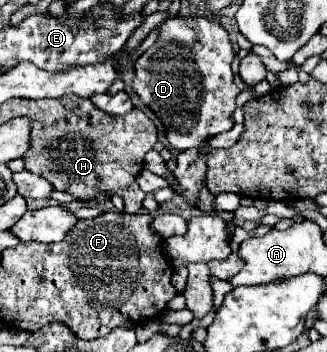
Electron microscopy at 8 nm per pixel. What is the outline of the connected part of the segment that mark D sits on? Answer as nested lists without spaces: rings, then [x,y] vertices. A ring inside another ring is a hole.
[[[193,16],[193,18],[173,18],[161,26],[161,34],[153,46],[149,46],[139,60],[135,62],[135,80],[133,90],[141,96],[141,100],[161,118],[167,128],[167,140],[175,150],[197,148],[209,136],[225,132],[233,128],[231,114],[235,110],[235,98],[241,92],[233,82],[233,48],[225,28],[209,18]]]

